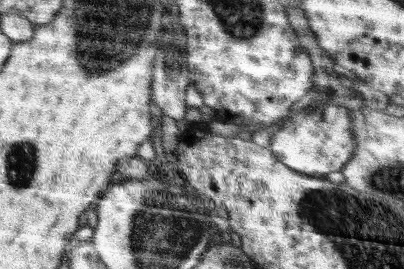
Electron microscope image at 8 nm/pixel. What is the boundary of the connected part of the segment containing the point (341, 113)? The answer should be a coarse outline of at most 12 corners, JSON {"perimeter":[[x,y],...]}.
{"perimeter":[[304,102],[269,149],[305,175],[343,170],[357,151],[349,107]]}

